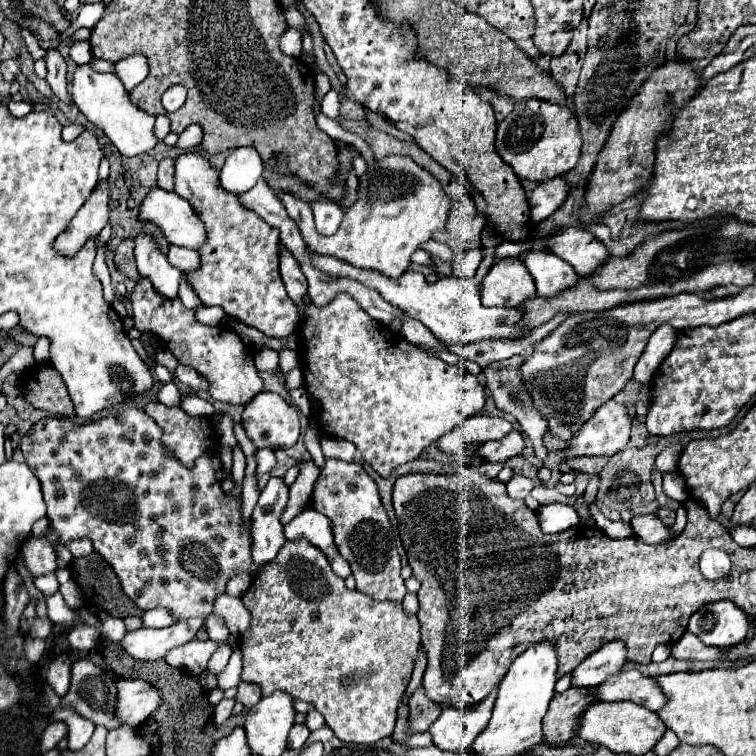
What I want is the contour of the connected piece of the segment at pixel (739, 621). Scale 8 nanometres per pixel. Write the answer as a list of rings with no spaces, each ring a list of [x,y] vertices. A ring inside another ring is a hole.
[[[713,602],[707,604],[701,612],[695,612],[687,626],[703,644],[707,646],[735,646],[745,640],[749,630],[749,616],[737,608],[733,602]],[[713,618],[715,624],[711,630],[705,630],[705,620]]]

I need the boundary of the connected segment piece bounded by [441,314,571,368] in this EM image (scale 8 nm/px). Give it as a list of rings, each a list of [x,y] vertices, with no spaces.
[[[561,314],[555,320],[549,320],[547,324],[531,330],[525,338],[519,338],[519,340],[513,340],[513,342],[507,342],[507,340],[475,340],[473,344],[445,344],[445,342],[441,342],[441,344],[447,346],[447,350],[455,352],[457,356],[461,356],[465,360],[473,360],[483,368],[485,364],[493,364],[495,360],[507,360],[509,356],[515,356],[515,354],[521,354],[521,356],[529,354],[531,348],[541,338],[545,338],[557,324],[561,324],[561,320],[569,318],[569,316],[571,314]]]

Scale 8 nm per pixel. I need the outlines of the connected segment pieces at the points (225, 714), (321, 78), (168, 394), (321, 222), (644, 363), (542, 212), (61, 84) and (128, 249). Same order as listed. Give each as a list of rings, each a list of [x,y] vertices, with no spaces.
[[[224,698],[215,707],[213,720],[217,727],[220,727],[225,722],[226,719],[232,716],[232,710],[234,705],[235,705],[235,699]]]
[[[320,72],[315,76],[315,103],[314,103],[314,114],[317,116],[320,113],[320,103],[323,96],[331,89],[331,83],[329,77]]]
[[[167,382],[165,386],[161,386],[161,390],[157,392],[157,402],[167,404],[167,406],[179,406],[179,390],[175,382]]]
[[[321,200],[321,202],[313,202],[311,208],[313,208],[315,226],[317,226],[319,234],[331,236],[331,234],[335,234],[339,230],[341,220],[343,220],[343,210],[335,202]]]
[[[661,326],[655,330],[655,334],[649,338],[649,344],[643,352],[643,356],[639,358],[637,366],[635,366],[635,380],[641,382],[649,382],[651,374],[657,370],[657,366],[661,364],[661,360],[671,352],[673,344],[675,344],[675,328],[673,326]]]
[[[557,176],[539,184],[533,192],[527,194],[529,202],[529,224],[537,224],[551,216],[567,198],[567,182]]]
[[[47,50],[44,58],[47,66],[46,80],[51,90],[65,102],[65,104],[73,104],[73,100],[67,94],[67,64],[64,58],[57,50]]]
[[[123,240],[119,244],[119,248],[115,250],[115,266],[121,274],[125,274],[129,280],[137,282],[141,276],[137,272],[137,266],[135,266],[135,242],[133,240]]]

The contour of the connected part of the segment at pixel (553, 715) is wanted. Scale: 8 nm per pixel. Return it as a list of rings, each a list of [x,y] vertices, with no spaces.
[[[569,688],[563,694],[555,694],[543,720],[543,734],[547,744],[561,744],[571,740],[577,734],[577,724],[585,708],[595,702],[597,698],[593,696],[591,688]]]

